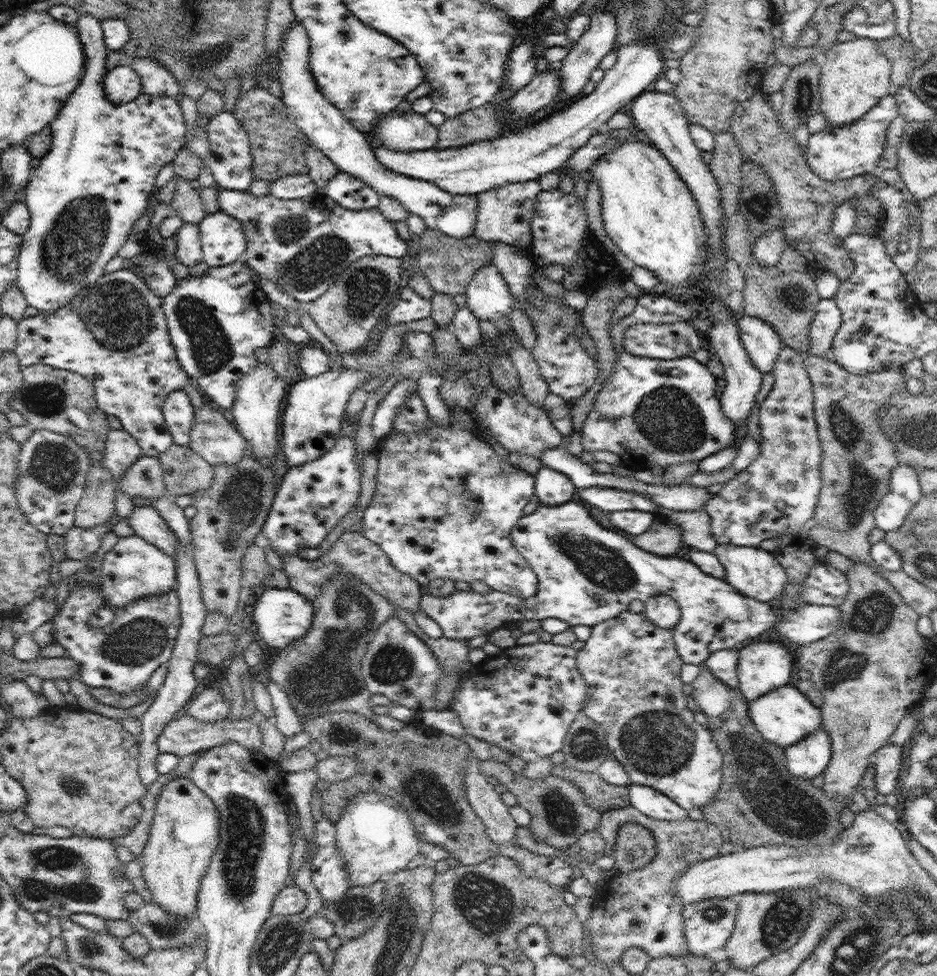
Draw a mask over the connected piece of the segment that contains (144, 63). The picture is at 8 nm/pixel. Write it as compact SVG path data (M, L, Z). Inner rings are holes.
M152 58L133 59L132 68L138 72L142 80L142 93L150 96L177 97L182 93L180 82L168 68L158 64Z

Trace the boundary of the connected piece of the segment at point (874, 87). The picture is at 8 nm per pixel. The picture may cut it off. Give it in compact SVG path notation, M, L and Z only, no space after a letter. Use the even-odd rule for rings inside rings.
M872 39L836 43L822 58L820 84L820 112L832 126L848 126L860 120L879 100L891 92L892 64L880 46Z

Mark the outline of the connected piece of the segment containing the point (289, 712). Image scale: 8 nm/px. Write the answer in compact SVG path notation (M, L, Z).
M269 679L269 681L267 691L276 705L275 722L277 723L277 730L280 730L286 738L292 738L294 735L303 732L301 718L295 709L287 704L288 700L286 700L282 688L274 680Z

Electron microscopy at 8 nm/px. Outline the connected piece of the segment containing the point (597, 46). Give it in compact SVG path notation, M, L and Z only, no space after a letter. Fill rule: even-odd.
M596 10L590 16L590 25L587 32L584 32L578 40L574 42L569 49L568 56L562 61L560 71L562 71L562 90L556 98L556 101L565 100L570 102L579 98L584 86L590 79L592 70L599 66L599 62L612 50L617 49L617 18L612 12L605 10Z

